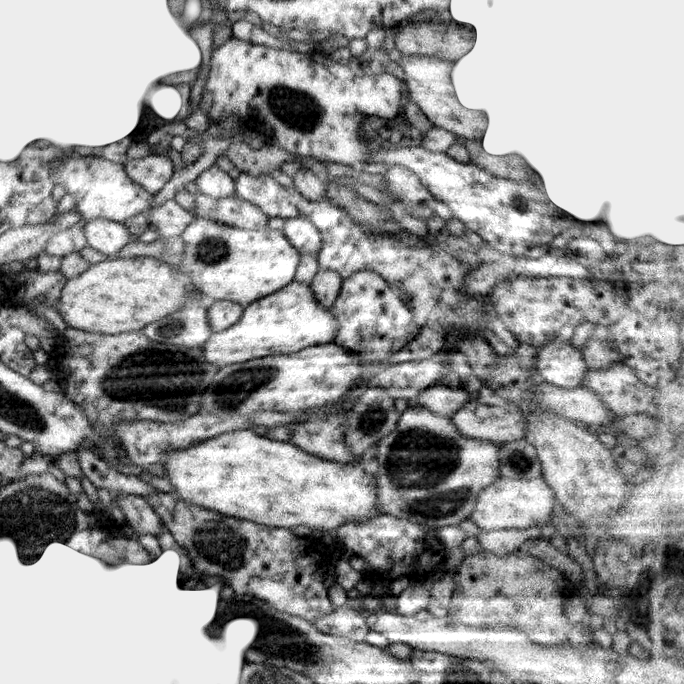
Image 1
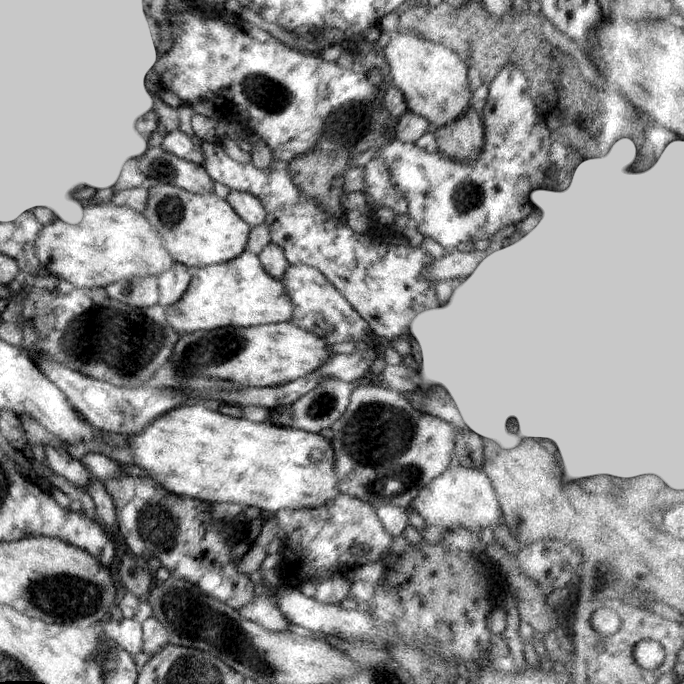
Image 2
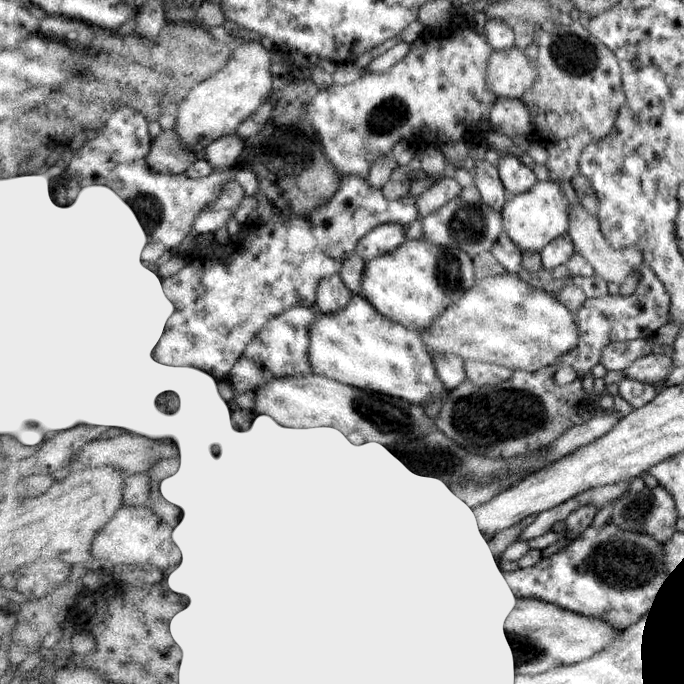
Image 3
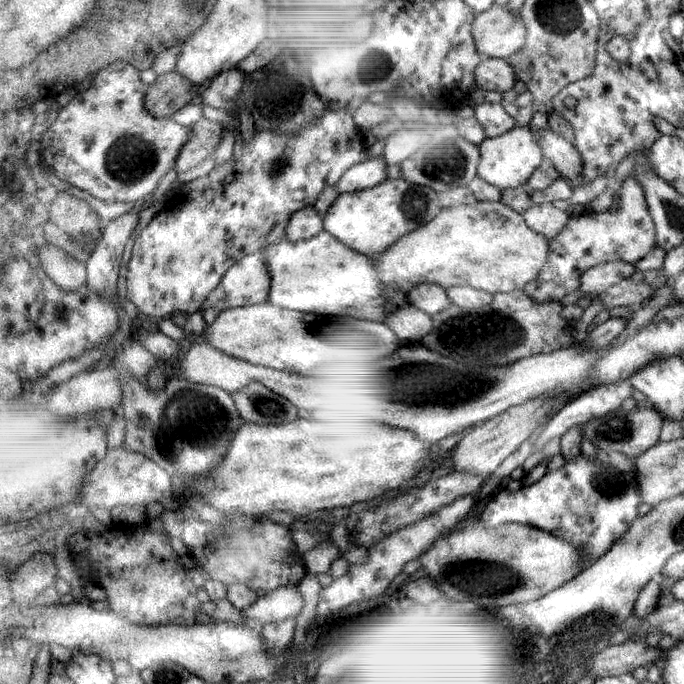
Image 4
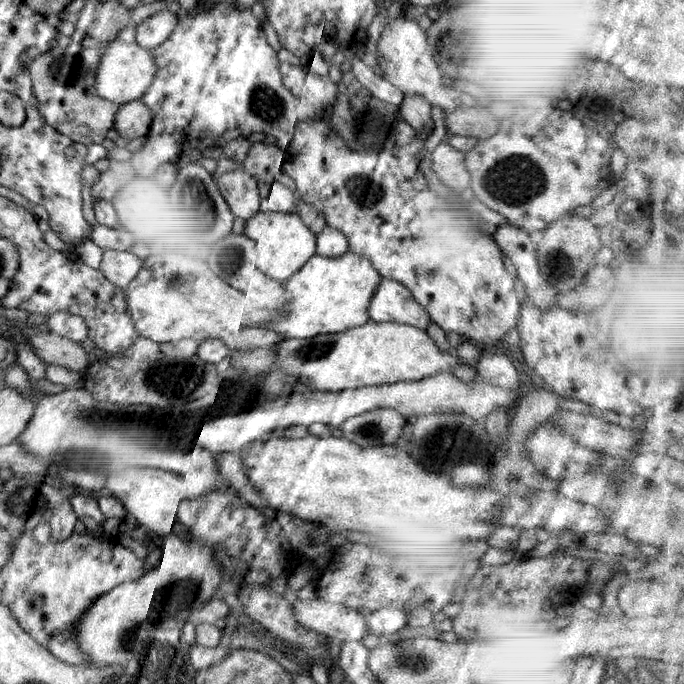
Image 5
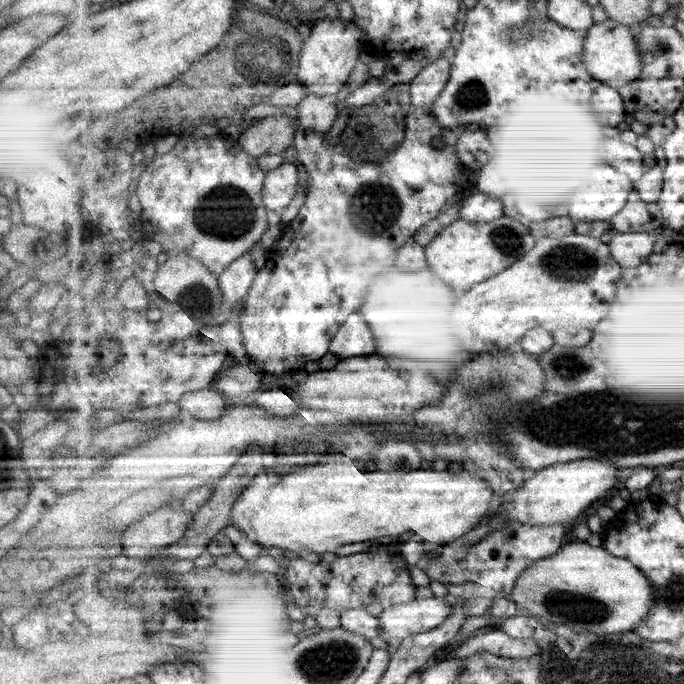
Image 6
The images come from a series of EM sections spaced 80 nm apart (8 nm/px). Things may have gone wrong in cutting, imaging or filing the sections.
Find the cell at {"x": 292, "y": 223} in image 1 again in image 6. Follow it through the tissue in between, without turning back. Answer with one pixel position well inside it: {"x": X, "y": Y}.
{"x": 483, "y": 208}

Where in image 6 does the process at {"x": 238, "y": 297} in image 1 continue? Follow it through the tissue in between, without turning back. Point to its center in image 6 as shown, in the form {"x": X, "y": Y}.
{"x": 466, "y": 252}

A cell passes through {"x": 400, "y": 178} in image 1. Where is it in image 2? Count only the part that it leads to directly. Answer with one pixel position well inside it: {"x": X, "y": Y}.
{"x": 378, "y": 180}

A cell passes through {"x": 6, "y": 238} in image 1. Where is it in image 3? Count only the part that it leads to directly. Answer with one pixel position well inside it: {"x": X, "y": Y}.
{"x": 584, "y": 233}

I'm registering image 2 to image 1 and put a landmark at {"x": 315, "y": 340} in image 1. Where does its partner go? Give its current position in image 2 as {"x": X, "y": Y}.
{"x": 263, "y": 318}

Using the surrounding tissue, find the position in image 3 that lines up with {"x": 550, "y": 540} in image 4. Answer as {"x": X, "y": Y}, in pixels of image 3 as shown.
{"x": 553, "y": 618}

